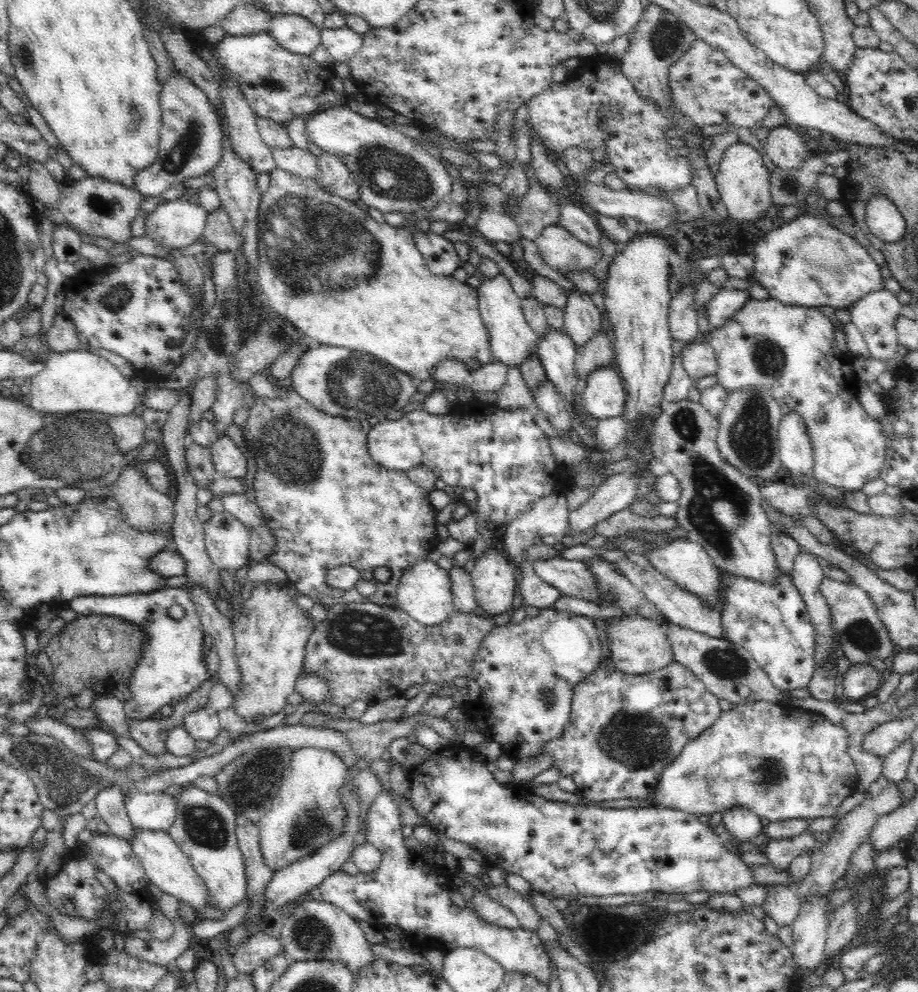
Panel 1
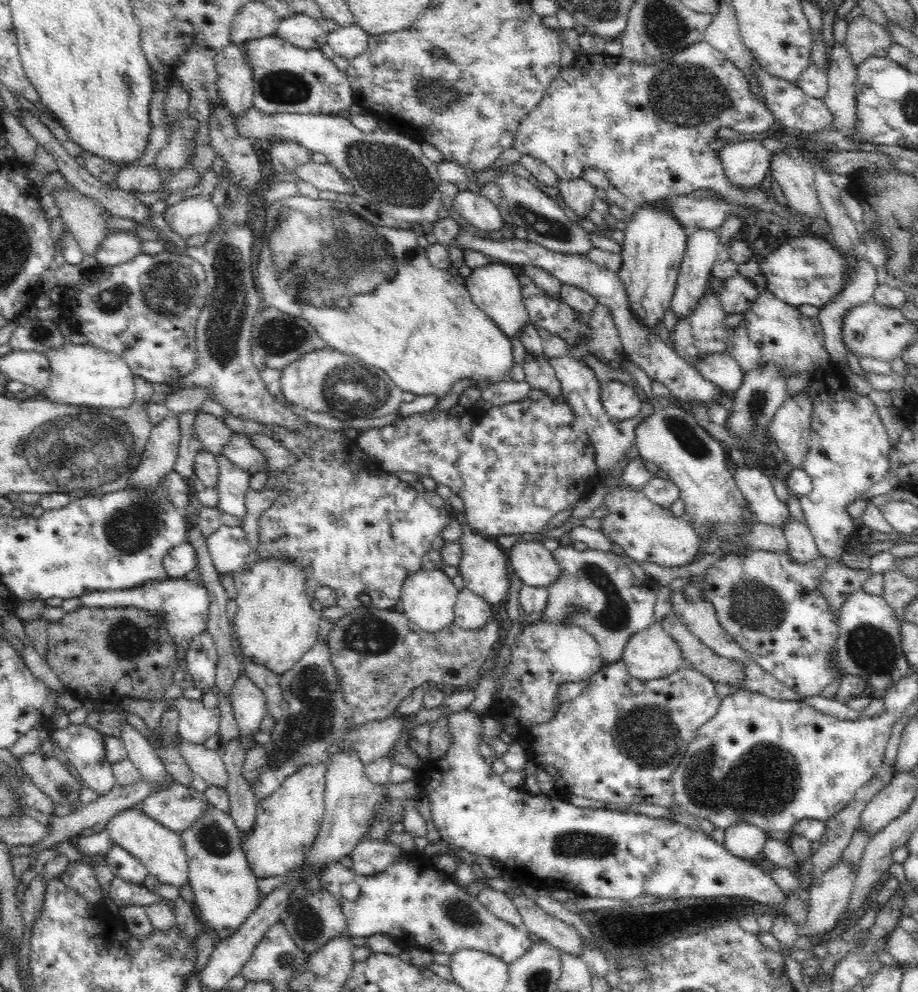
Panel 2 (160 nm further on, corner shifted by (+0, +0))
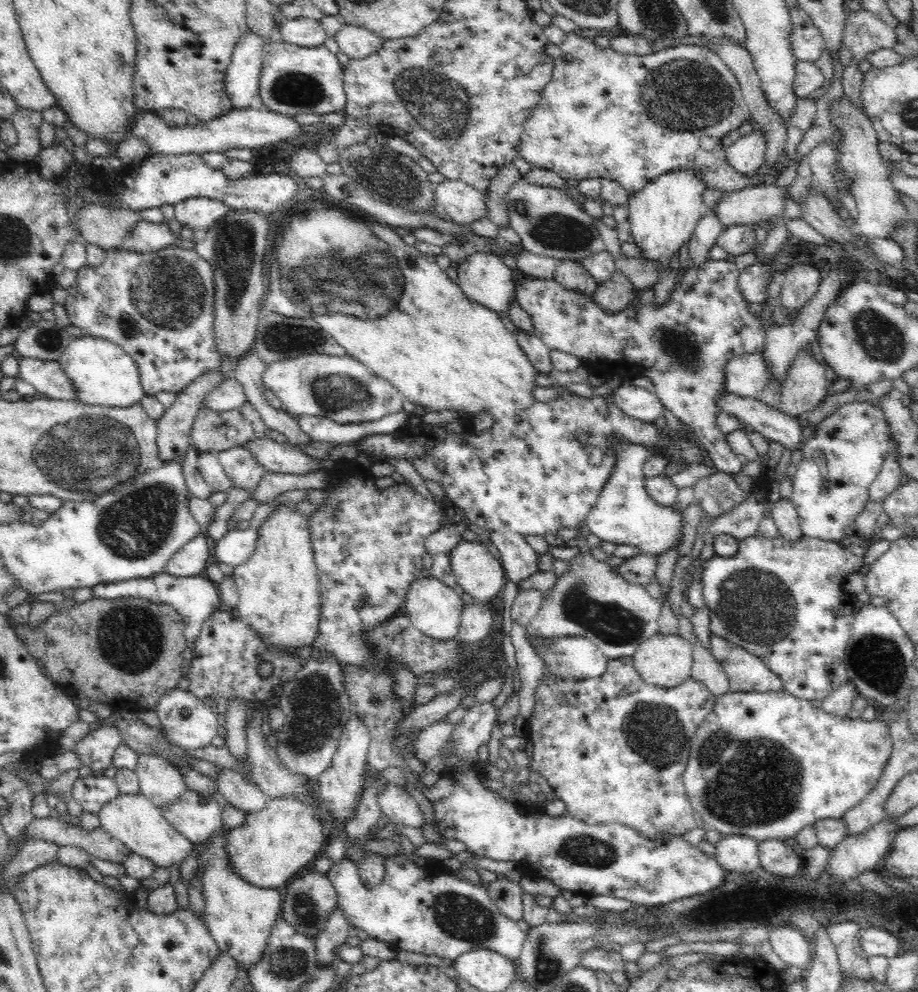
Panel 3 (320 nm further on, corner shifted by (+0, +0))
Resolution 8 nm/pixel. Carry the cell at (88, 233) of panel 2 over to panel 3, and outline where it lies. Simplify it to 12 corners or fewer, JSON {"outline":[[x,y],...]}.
{"outline":[[90,203],[75,214],[78,236],[118,249],[139,211]]}

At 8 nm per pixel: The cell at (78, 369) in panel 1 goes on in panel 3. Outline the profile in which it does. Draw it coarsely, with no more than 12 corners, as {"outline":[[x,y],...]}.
{"outline":[[91,334],[57,361],[81,403],[126,408],[145,395],[136,361]]}

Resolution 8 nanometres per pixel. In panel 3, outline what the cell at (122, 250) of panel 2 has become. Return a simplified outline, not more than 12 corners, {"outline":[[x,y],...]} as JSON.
{"outline":[[141,219],[120,248],[136,252],[176,246],[180,234],[166,220]]}

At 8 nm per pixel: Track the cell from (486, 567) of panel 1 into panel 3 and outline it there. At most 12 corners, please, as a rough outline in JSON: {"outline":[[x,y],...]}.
{"outline":[[459,541],[454,581],[476,601],[502,594],[505,571],[482,543]]}

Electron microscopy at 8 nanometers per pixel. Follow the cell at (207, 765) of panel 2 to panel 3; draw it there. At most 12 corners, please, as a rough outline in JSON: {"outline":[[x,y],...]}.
{"outline":[[221,768],[213,781],[229,805],[262,812],[269,797],[241,773]]}

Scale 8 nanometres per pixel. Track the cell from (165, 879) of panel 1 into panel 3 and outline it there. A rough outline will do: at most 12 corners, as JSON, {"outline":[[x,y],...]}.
{"outline":[[118,793],[101,828],[159,866],[194,843],[141,793]]}

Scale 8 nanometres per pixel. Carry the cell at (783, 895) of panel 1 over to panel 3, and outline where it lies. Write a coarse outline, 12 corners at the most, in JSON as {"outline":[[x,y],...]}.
{"outline":[[788,925],[770,930],[773,951],[786,966],[810,966],[808,941]]}

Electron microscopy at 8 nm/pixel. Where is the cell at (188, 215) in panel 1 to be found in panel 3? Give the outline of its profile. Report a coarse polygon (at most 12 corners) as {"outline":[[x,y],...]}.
{"outline":[[190,197],[174,205],[175,219],[207,230],[230,212],[219,200]]}

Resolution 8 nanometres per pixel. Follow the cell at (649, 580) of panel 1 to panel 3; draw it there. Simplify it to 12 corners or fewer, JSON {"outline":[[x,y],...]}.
{"outline":[[710,636],[730,692],[776,692],[783,682],[742,647]]}

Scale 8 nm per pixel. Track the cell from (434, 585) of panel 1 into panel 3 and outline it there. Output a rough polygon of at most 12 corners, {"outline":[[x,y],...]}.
{"outline":[[436,578],[410,584],[402,612],[434,640],[456,639],[462,598]]}

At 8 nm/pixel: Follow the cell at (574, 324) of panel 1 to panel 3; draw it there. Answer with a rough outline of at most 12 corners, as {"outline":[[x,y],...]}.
{"outline":[[560,259],[558,284],[591,294],[599,284],[579,260]]}

